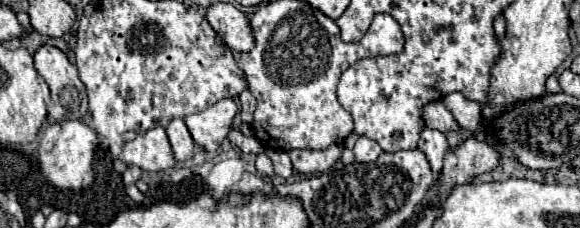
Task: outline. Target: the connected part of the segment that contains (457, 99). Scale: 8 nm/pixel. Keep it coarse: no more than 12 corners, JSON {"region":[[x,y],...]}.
{"region":[[449,93],[443,103],[461,127],[483,133],[481,103],[461,93]]}

